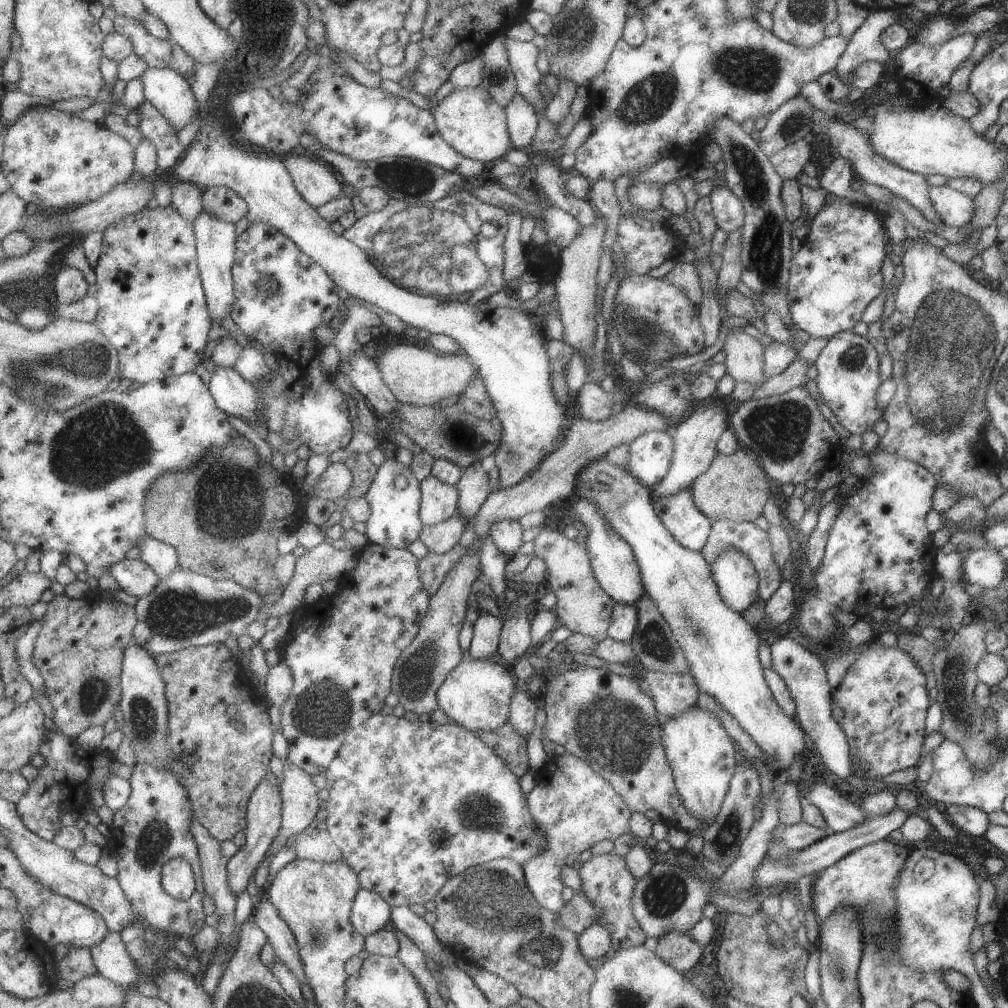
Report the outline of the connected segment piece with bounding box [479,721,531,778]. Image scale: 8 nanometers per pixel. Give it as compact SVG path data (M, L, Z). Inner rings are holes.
M512 721L508 722L504 728L496 730L496 732L479 732L486 744L496 749L500 756L507 760L512 770L522 778L531 766L531 756L529 742L518 734L518 730L514 728Z

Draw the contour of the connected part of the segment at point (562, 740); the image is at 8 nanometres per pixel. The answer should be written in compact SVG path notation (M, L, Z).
M582 665L574 666L563 674L551 675L546 688L548 736L554 742L566 746L570 754L580 756L590 768L603 776L604 780L613 784L633 813L645 813L652 808L660 814L662 821L672 827L678 827L689 833L702 828L702 822L688 812L676 790L672 767L666 758L666 750L662 744L662 728L660 728L657 708L653 699L640 700L640 698L652 698L652 696L640 690L636 678L621 676L608 669Z

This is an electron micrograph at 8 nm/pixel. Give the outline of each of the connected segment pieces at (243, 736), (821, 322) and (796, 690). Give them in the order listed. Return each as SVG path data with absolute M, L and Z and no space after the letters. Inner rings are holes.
M225 643L213 644L210 646L203 647L192 647L186 650L177 652L176 654L163 654L157 656L158 664L162 670L162 674L167 682L167 694L169 698L170 705L170 750L172 750L172 756L174 760L182 760L188 752L196 754L198 756L198 762L196 764L186 764L183 762L182 780L185 780L184 784L191 791L192 804L194 806L195 815L208 830L216 837L218 840L234 840L238 832L242 830L246 831L249 823L249 804L251 803L252 797L255 795L256 790L260 788L260 784L270 776L270 764L274 760L275 754L275 740L276 740L276 730L274 730L274 724L272 724L272 716L270 716L270 707L266 707L266 698L260 692L257 683L248 676L247 670L240 664L240 658L226 646ZM235 704L240 711L240 720L244 722L246 726L246 732L242 732L236 722L232 720L232 716L228 714L228 708Z
M830 195L824 208L812 219L810 232L802 240L800 250L793 254L788 282L792 320L798 328L808 332L811 340L852 331L862 321L866 306L884 290L886 282L882 265L888 256L886 244L890 240L884 224L887 217L878 210Z
M776 638L770 644L772 668L789 686L792 698L796 701L795 718L805 731L810 747L820 753L823 764L840 779L852 774L852 758L846 735L832 716L832 688L826 679L826 669L818 656L812 654L790 638Z

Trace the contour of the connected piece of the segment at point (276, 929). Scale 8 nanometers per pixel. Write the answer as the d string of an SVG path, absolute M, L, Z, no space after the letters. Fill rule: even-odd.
M265 894L262 898L259 907L254 910L255 921L268 933L276 956L284 964L288 964L288 968L296 974L296 978L300 978L302 984L309 983L310 978L306 974L306 966L300 956L300 943L296 933L274 901Z

